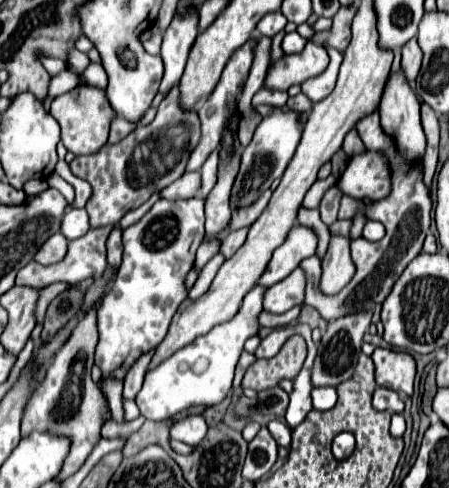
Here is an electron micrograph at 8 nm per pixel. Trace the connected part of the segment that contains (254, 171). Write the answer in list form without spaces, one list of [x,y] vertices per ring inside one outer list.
[[[273,107],[273,111],[261,119],[251,143],[241,153],[241,171],[239,171],[239,175],[233,183],[233,191],[231,191],[233,207],[251,205],[263,191],[267,191],[271,187],[271,183],[277,177],[283,175],[283,171],[287,169],[287,165],[301,141],[301,131],[303,131],[303,125],[301,125],[299,113],[293,109],[283,111],[279,107]]]

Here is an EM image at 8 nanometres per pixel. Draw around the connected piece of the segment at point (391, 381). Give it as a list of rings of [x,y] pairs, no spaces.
[[[377,347],[371,359],[375,363],[375,383],[379,387],[401,391],[406,397],[413,395],[416,362],[409,353]]]

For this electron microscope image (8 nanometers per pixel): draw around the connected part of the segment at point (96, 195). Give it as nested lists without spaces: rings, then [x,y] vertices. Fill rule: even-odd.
[[[179,87],[169,91],[149,125],[137,127],[115,145],[105,145],[93,155],[79,155],[69,163],[71,173],[85,179],[93,187],[93,195],[85,205],[91,227],[117,225],[127,211],[143,205],[153,191],[167,187],[185,173],[189,155],[201,137],[201,123],[197,119],[197,111],[181,111],[177,91]],[[161,159],[169,159],[171,165],[159,167]]]

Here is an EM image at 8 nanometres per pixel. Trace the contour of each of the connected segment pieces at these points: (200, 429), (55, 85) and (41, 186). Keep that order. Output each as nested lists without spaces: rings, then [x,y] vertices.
[[[187,415],[171,425],[171,439],[197,445],[207,435],[207,423],[201,415]]]
[[[65,69],[65,71],[61,71],[61,73],[57,73],[57,75],[51,77],[49,97],[55,99],[55,97],[59,97],[59,95],[71,91],[71,89],[75,89],[77,83],[79,83],[79,75],[73,73],[73,71],[69,71],[69,69]]]
[[[29,179],[29,181],[23,185],[23,191],[25,191],[25,195],[33,197],[33,195],[37,195],[37,193],[45,191],[47,187],[49,187],[49,185],[47,185],[47,181],[45,181],[45,179]]]

